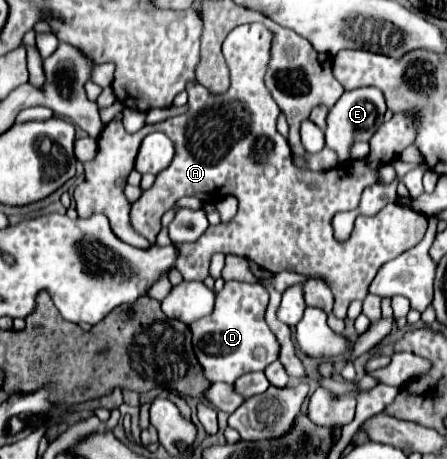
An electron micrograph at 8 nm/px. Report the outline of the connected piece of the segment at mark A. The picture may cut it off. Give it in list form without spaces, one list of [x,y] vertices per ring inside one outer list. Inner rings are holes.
[[[262,23],[236,27],[222,45],[232,79],[226,93],[210,95],[200,85],[190,83],[188,113],[154,125],[144,125],[136,133],[128,133],[121,120],[112,119],[98,137],[96,161],[104,167],[106,157],[118,157],[122,141],[144,139],[152,131],[164,131],[174,141],[176,155],[170,167],[156,177],[154,185],[142,191],[140,199],[132,203],[130,223],[134,231],[155,243],[162,228],[162,215],[174,205],[174,201],[184,195],[194,195],[202,201],[216,201],[220,191],[226,191],[226,195],[234,195],[238,199],[238,215],[228,225],[210,225],[194,243],[176,245],[182,251],[178,259],[178,271],[182,277],[204,281],[214,253],[236,253],[252,259],[258,267],[272,275],[280,271],[294,271],[306,277],[324,279],[334,295],[332,313],[338,319],[346,319],[348,305],[356,299],[366,299],[378,267],[416,247],[424,239],[428,219],[410,207],[388,203],[376,215],[356,217],[354,231],[344,243],[334,239],[330,221],[334,213],[356,209],[360,205],[360,195],[364,187],[376,181],[378,167],[396,159],[408,145],[412,145],[416,131],[410,117],[394,115],[372,135],[370,155],[364,161],[342,163],[326,173],[302,173],[292,163],[288,141],[276,129],[276,121],[282,111],[264,83],[272,37],[274,33]]]

